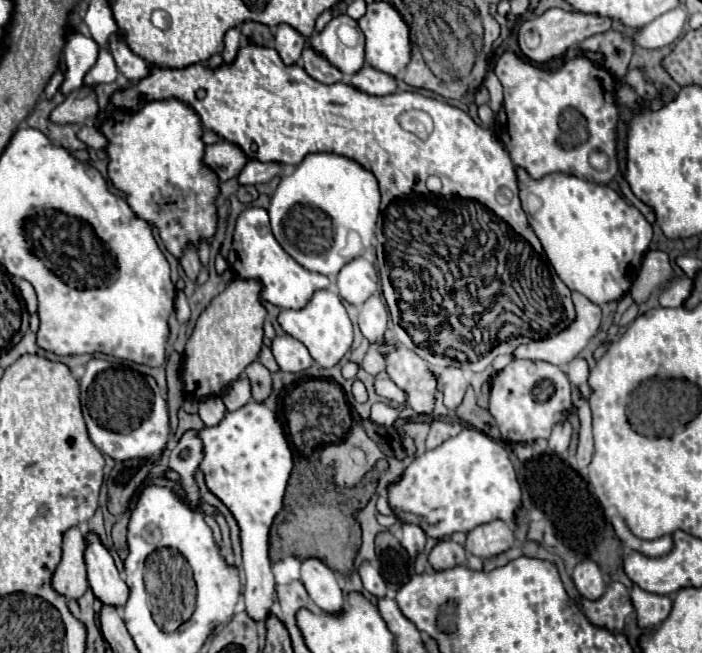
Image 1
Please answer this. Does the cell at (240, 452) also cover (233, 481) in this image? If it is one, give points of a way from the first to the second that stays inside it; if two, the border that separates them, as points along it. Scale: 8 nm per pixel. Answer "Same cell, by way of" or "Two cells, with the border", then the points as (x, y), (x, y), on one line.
Same cell, by way of (229, 462), (239, 479)

